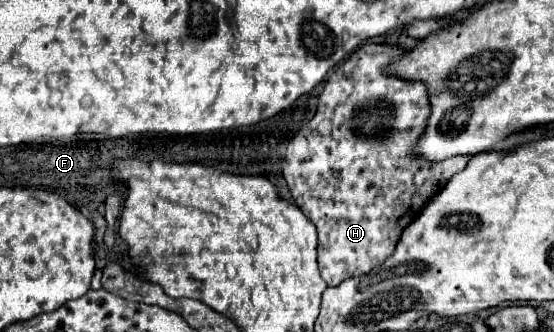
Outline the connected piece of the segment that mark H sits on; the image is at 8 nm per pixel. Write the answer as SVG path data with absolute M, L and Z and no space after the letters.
M367 43L343 61L325 83L315 117L289 141L283 159L283 177L289 191L293 193L295 189L297 207L317 227L319 271L330 287L379 267L397 249L401 233L423 211L427 201L431 201L455 173L463 171L471 159L469 155L457 155L441 163L431 163L415 153L431 115L431 103L423 81L401 79L387 73L387 67L403 53L405 49L401 45Z

